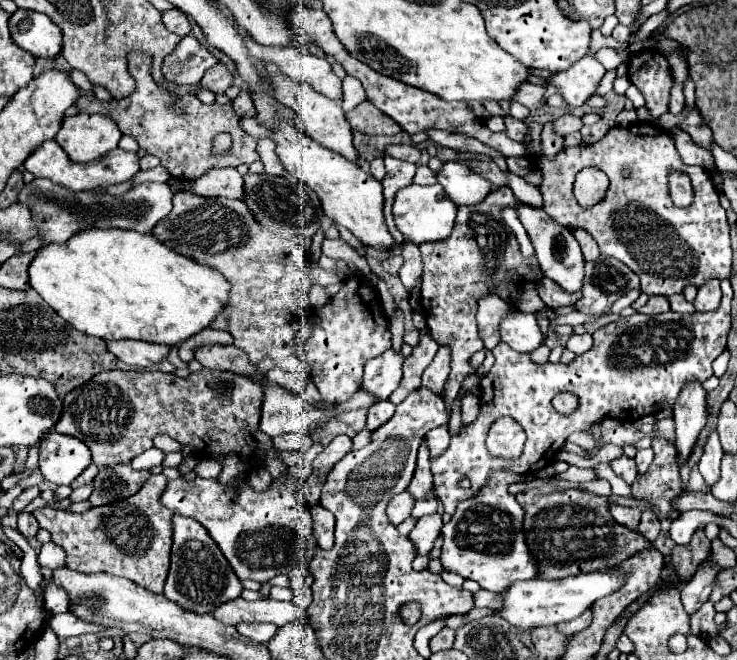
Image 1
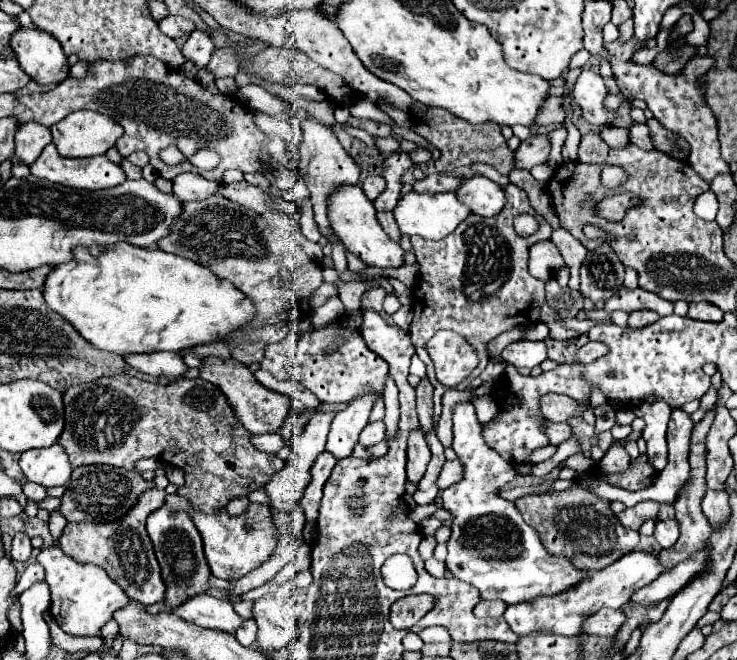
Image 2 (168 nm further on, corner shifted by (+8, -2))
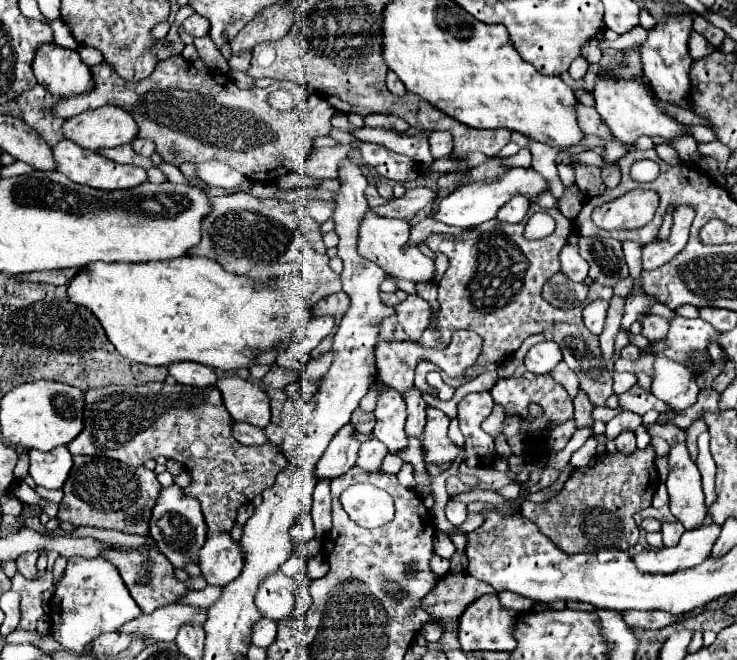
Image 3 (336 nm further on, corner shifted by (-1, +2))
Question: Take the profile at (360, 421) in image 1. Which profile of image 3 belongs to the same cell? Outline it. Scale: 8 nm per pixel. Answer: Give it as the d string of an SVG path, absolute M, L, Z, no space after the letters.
M387 455L385 461L383 461L383 471L391 473L391 475L397 475L403 467L403 459L401 457L395 457L395 455Z

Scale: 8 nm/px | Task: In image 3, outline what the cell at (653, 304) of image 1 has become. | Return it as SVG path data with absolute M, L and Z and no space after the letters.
M645 315L645 319L643 319L643 337L645 339L661 341L663 337L667 337L667 329L669 329L669 323L663 317Z

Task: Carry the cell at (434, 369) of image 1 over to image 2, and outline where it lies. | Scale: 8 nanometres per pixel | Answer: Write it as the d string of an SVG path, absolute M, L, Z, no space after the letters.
M428 377L420 379L416 387L416 407L418 407L418 419L424 433L432 429L430 427L432 425L432 393L434 393L434 387L430 385L430 379Z

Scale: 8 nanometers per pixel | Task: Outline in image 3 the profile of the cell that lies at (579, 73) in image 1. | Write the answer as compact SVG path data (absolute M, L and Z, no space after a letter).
M599 77L595 83L595 109L597 113L605 119L609 125L611 133L621 141L621 143L633 143L641 135L647 137L663 137L665 141L673 141L681 135L689 135L685 125L681 125L677 119L673 119L669 113L659 109L655 95L651 93L651 87L647 83L639 81L615 81L607 77Z

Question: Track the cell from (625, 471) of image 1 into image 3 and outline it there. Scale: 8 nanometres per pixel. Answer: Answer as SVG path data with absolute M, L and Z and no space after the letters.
M631 429L621 431L615 439L615 447L617 447L617 451L621 451L625 455L633 453L635 451L635 431L631 431Z

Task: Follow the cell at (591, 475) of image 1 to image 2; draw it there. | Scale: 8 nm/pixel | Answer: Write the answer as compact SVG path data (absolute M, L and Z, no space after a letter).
M674 409L672 411L672 417L670 417L670 425L668 425L668 465L662 469L662 473L658 475L658 479L654 481L652 487L646 487L642 491L624 491L624 489L618 489L618 487L612 487L610 483L602 481L602 479L596 479L596 477L590 477L588 473L584 475L586 481L590 483L590 491L596 493L598 497L602 499L608 499L608 501L622 501L626 507L634 507L636 503L640 501L660 501L660 503L674 503L674 499L678 497L678 491L680 487L688 481L690 477L690 465L688 465L688 451L690 451L690 437L692 437L692 427L694 427L694 421L690 421L690 415L682 409Z

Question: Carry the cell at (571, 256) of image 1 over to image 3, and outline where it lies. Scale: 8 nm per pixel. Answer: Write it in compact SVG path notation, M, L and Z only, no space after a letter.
M565 245L559 253L561 257L561 271L571 279L571 281L585 281L587 273L589 273L589 265L587 261L579 255L579 247L577 245Z

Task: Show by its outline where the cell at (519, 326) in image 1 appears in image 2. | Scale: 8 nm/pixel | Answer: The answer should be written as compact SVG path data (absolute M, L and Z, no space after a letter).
M516 341L502 351L502 359L516 367L536 367L546 359L546 345L542 341Z

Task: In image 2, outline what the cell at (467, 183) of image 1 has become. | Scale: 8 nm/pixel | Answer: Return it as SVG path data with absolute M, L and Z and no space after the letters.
M482 175L464 177L460 189L456 189L456 197L466 207L470 207L472 213L478 213L482 217L492 217L500 213L506 203L502 187Z

